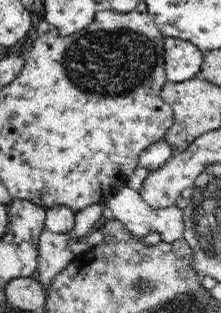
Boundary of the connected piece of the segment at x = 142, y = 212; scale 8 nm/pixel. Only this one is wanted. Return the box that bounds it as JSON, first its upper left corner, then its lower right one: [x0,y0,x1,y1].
[106,186,183,243]

